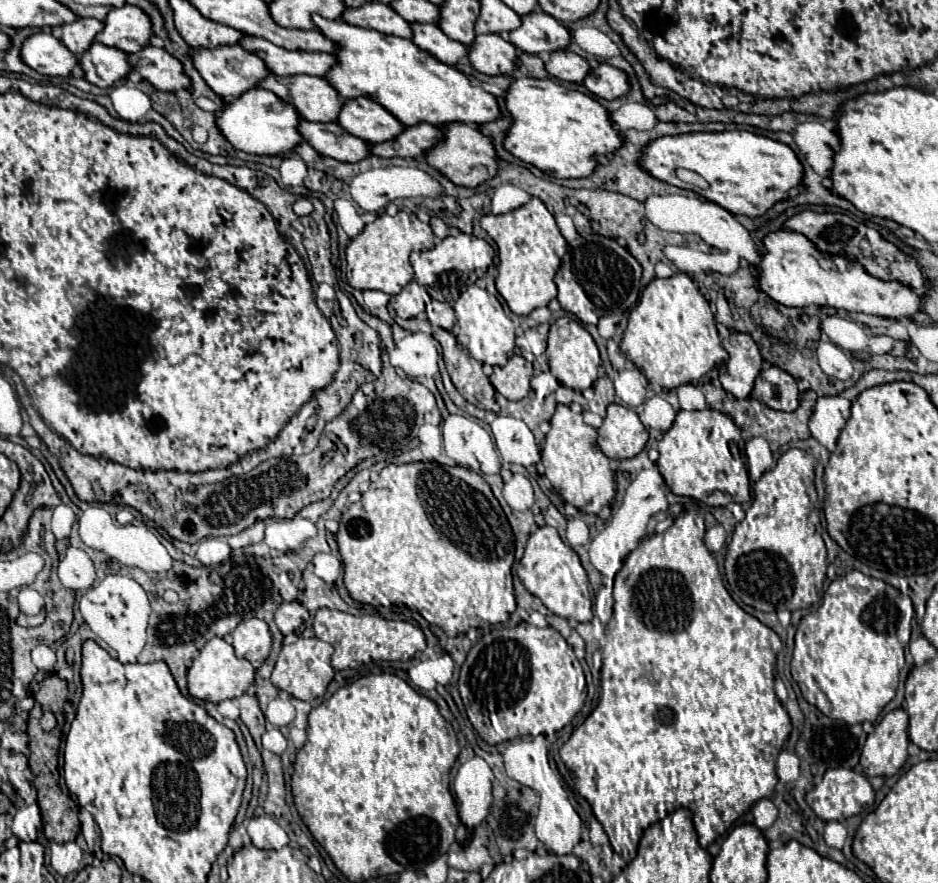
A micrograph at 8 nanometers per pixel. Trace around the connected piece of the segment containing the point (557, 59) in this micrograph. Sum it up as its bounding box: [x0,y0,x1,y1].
[546,49,590,83]

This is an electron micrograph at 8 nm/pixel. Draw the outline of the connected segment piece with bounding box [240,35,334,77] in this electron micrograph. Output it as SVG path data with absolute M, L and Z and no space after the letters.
M246 35L240 43L244 49L256 53L272 73L278 73L282 77L286 75L322 75L330 65L334 65L332 53L308 53L308 51L288 51L282 49L262 37Z

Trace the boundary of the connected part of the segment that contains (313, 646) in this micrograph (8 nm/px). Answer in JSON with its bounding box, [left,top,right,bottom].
[272,637,334,701]

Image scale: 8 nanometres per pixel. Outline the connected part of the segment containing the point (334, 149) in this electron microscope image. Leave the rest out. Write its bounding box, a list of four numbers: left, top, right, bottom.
[300,121,372,163]

